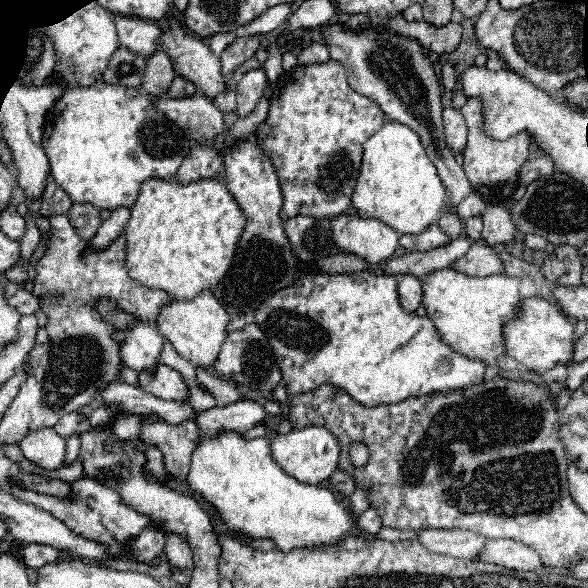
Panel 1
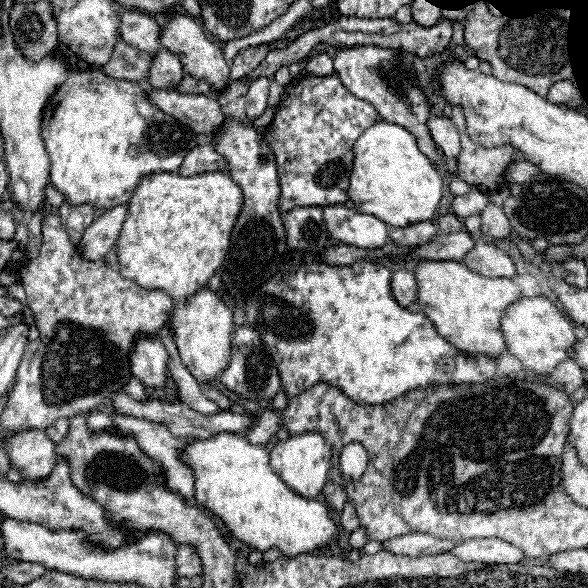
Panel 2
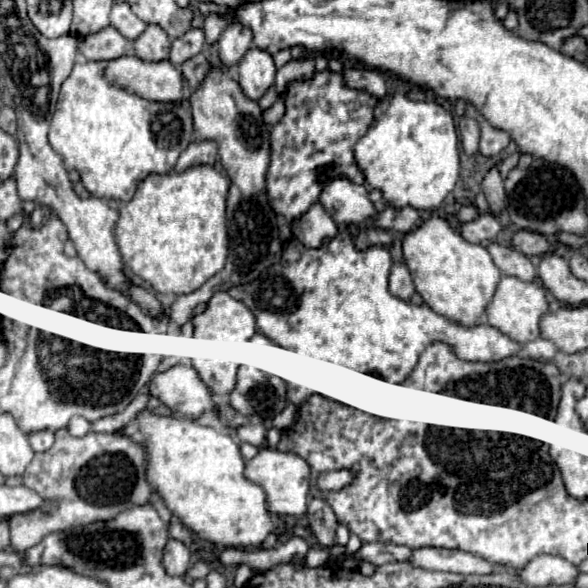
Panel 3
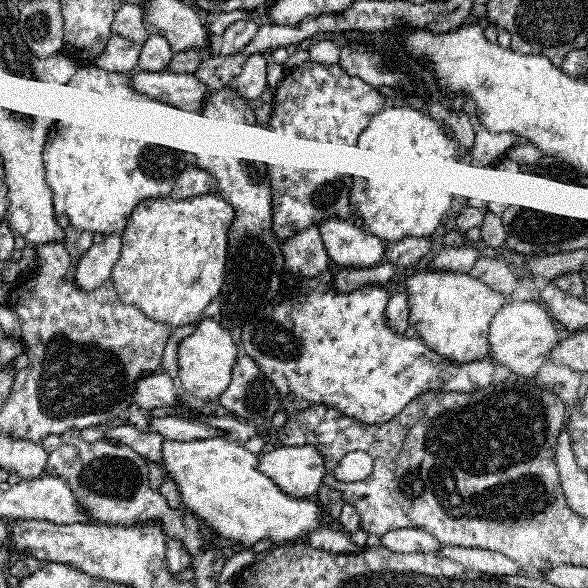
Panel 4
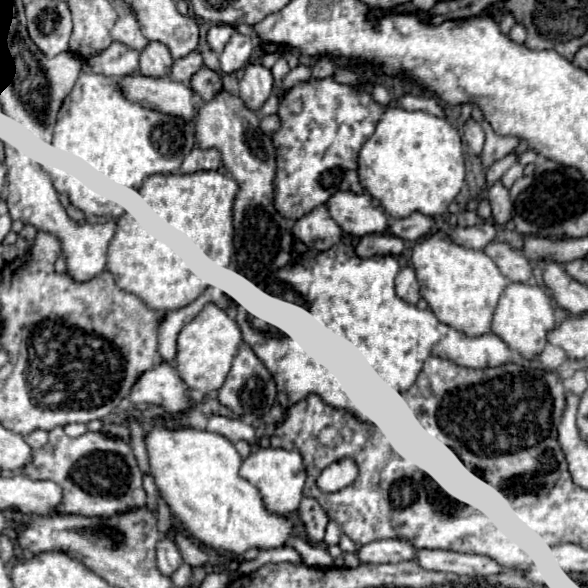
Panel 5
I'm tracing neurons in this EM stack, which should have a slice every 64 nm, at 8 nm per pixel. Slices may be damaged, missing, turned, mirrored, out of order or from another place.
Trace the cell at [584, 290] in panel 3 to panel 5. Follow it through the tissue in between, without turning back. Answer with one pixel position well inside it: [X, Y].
[574, 296]

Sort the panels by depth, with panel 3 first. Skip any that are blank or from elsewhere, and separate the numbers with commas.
3, 5, 4, 2, 1

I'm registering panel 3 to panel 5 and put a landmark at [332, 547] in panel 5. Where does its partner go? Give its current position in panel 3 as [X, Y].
[343, 548]

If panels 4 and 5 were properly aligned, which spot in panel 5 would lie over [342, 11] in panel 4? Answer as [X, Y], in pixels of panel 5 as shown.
[342, 19]

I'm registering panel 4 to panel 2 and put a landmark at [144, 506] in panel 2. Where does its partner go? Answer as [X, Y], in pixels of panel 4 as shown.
[137, 506]

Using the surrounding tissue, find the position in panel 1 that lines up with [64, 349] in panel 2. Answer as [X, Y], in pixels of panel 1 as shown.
[66, 350]

